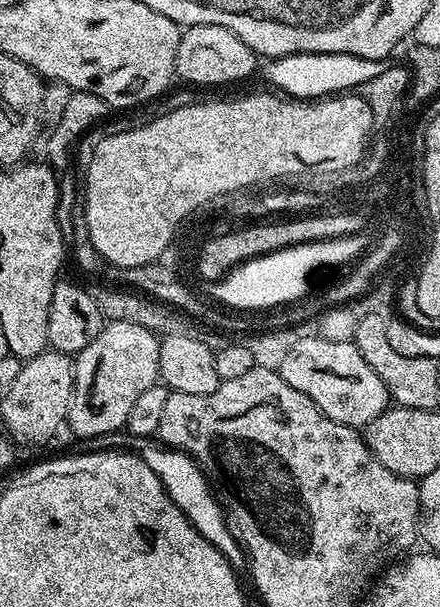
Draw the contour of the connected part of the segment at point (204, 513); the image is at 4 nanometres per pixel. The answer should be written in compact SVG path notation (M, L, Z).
M102 433L98 437L73 438L71 442L72 444L66 448L69 455L134 452L139 459L146 461L146 465L150 465L150 469L154 469L158 481L162 481L162 485L174 501L174 505L178 505L178 509L182 509L182 513L192 522L194 529L198 529L198 533L202 533L202 537L206 537L206 541L210 541L210 545L214 545L223 553L228 564L232 566L232 570L237 573L249 570L248 557L226 525L224 509L220 506L219 498L212 492L208 479L191 455L187 455L185 451L174 451L171 447L166 447L163 443L153 441L151 438L143 439L127 433Z

